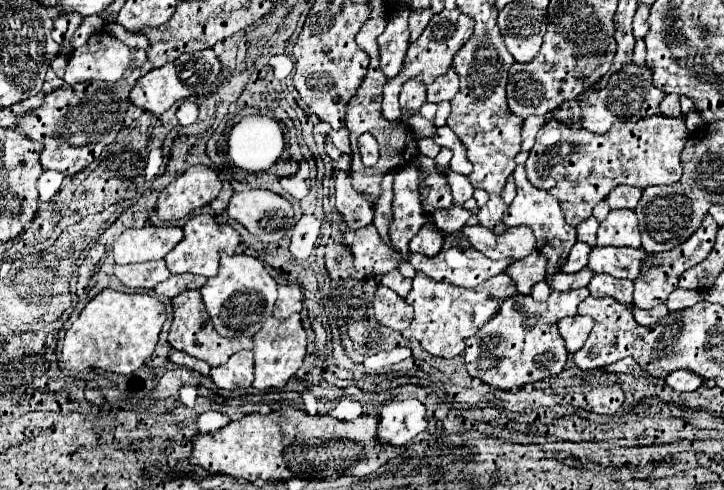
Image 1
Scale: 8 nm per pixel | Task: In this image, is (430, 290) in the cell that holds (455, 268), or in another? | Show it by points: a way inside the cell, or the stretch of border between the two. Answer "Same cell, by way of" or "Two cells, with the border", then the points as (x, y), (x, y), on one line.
Two cells, with the border (417, 272), (423, 271), (426, 275), (431, 276), (432, 279), (444, 280), (445, 282), (450, 282), (460, 287), (467, 287), (468, 289), (476, 287)

